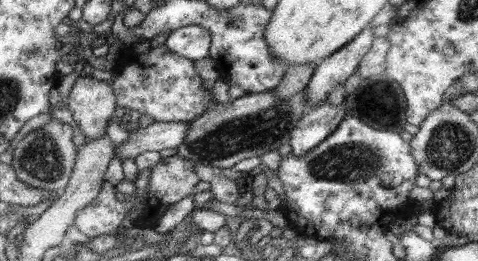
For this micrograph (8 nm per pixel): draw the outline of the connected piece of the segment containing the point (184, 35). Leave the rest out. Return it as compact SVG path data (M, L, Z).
M186 26L173 30L165 42L172 52L193 61L208 57L212 44L213 37L202 26Z

